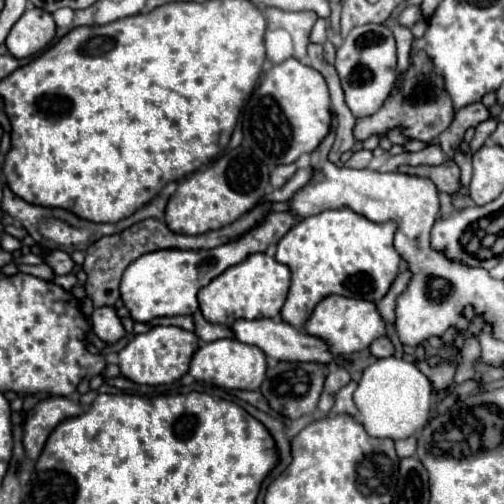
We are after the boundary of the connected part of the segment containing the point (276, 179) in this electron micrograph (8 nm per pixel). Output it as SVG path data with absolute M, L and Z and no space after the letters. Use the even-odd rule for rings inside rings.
M282 164L282 166L276 166L270 174L270 184L274 188L280 188L286 184L288 178L292 178L292 174L296 172L296 164Z

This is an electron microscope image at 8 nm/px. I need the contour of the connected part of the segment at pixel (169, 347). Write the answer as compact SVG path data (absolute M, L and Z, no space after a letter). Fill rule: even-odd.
M154 326L146 334L134 336L134 340L118 352L118 366L124 378L136 384L172 384L180 380L188 372L188 364L192 354L198 350L198 338L192 332L186 332L178 326Z

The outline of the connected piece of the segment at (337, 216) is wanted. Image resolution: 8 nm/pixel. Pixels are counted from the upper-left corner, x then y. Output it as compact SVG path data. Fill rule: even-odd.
M350 208L326 210L298 222L278 242L276 250L276 260L292 272L290 292L282 306L282 320L296 328L304 326L316 304L330 294L380 300L388 292L400 266L400 256L392 244L394 232L396 222L376 224Z

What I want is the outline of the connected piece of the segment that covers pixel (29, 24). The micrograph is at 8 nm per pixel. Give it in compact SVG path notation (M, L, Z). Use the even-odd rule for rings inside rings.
M32 8L26 10L20 16L20 20L12 26L6 38L6 46L12 56L26 58L46 48L48 42L54 38L54 34L56 34L56 22L52 14L40 8Z

